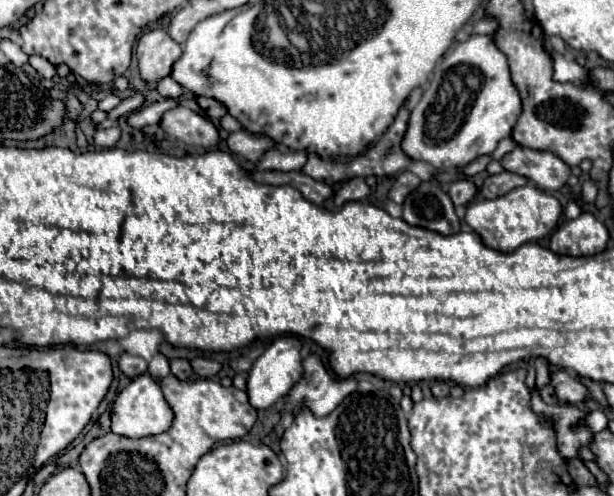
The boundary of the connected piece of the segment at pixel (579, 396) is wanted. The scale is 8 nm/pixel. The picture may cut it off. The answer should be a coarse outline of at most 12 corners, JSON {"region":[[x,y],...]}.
{"region":[[565,370],[551,374],[551,386],[561,402],[581,404],[589,400],[579,378]]}

